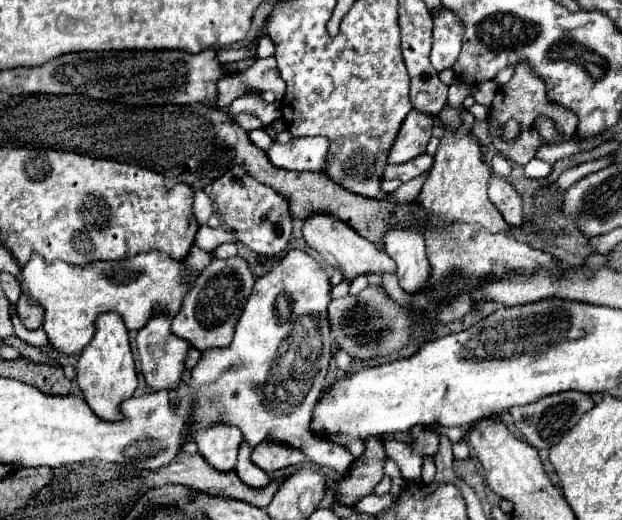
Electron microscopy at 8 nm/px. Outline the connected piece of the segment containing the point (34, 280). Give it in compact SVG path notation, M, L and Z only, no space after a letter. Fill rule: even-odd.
M161 252L139 254L119 262L87 262L77 266L63 260L47 262L43 256L31 254L29 262L19 272L21 294L43 308L41 328L51 348L65 356L81 352L83 346L87 346L95 332L95 318L101 312L121 314L129 330L143 328L157 308L165 308L173 316L193 280L195 274L183 272L177 260Z

